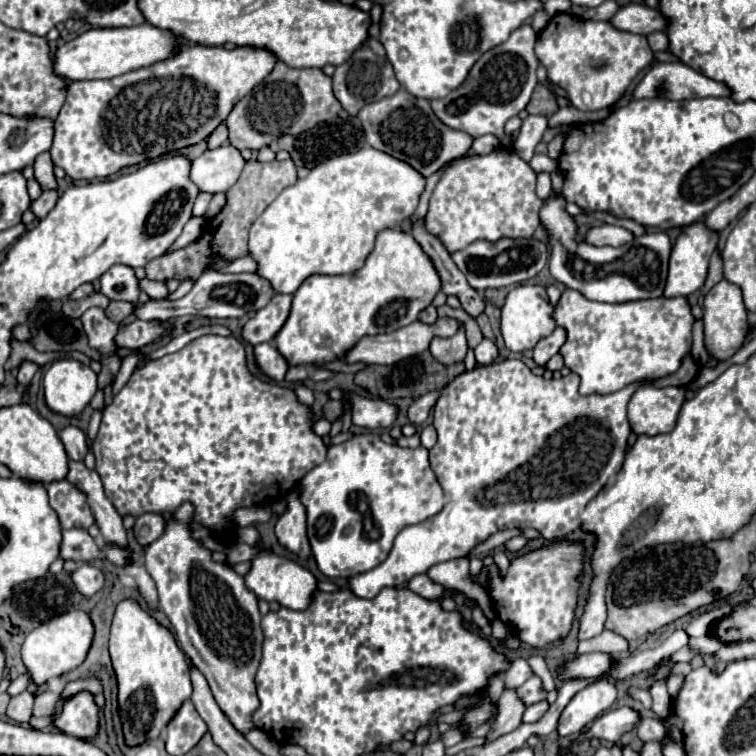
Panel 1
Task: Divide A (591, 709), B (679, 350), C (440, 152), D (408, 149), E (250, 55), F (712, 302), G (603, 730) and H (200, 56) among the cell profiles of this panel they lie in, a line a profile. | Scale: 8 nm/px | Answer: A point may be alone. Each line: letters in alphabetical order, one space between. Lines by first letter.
A
B
C D
E H
F
G

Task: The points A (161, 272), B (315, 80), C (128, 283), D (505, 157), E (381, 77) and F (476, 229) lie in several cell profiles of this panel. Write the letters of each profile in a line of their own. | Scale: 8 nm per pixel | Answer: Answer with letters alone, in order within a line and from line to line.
A
B
C
D F
E

